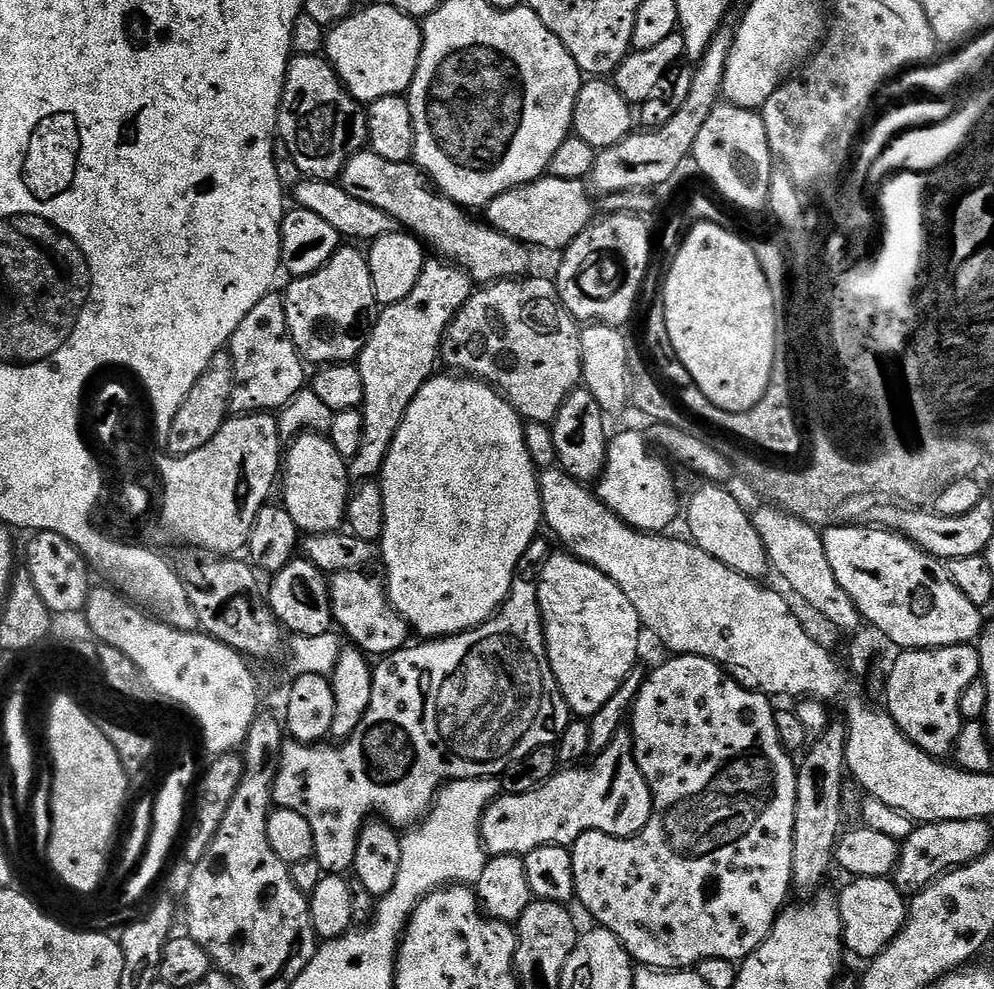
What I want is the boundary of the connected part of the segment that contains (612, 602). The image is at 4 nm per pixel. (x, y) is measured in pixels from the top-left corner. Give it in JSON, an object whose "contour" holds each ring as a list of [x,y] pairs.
{"contour":[[[553,551],[543,564],[539,565],[536,593],[538,606],[544,623],[544,648],[548,651],[548,661],[552,667],[554,678],[558,682],[560,692],[568,704],[569,713],[580,718],[590,718],[614,698],[614,690],[622,686],[622,682],[633,668],[637,667],[636,655],[640,652],[640,632],[642,625],[638,618],[638,610],[630,603],[630,598],[618,590],[618,586],[602,570],[593,564],[582,562],[577,556],[567,551]]]}

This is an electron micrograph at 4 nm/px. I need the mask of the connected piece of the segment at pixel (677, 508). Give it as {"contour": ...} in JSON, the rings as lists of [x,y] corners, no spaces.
{"contour":[[[617,431],[609,439],[608,457],[606,458],[606,466],[604,473],[600,476],[598,483],[595,485],[594,491],[612,512],[617,512],[627,524],[637,528],[639,532],[655,532],[663,533],[667,524],[672,524],[676,520],[676,515],[682,512],[682,496],[676,493],[676,480],[672,477],[672,472],[652,453],[652,448],[648,445],[649,437],[642,433],[634,433],[628,431]]]}

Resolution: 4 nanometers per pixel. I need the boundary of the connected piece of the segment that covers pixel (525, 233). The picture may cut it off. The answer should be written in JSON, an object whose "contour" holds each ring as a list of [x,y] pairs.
{"contour":[[[545,174],[539,180],[525,184],[523,188],[511,188],[486,206],[487,224],[494,230],[514,238],[519,244],[536,248],[549,248],[559,253],[571,249],[572,243],[585,228],[593,223],[596,208],[584,193],[585,181],[570,178],[554,178]]]}

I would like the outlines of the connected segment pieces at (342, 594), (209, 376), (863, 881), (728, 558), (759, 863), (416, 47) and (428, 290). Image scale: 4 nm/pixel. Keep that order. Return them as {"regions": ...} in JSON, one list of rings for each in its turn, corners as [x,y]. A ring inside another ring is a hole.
{"regions":[[[[368,570],[337,572],[331,577],[332,619],[335,627],[361,652],[372,658],[383,658],[409,643],[410,629],[388,600],[385,581],[370,573]]],[[[225,350],[214,354],[210,366],[194,382],[190,394],[186,394],[186,402],[178,406],[178,414],[174,414],[174,422],[170,422],[170,434],[166,445],[167,455],[185,456],[194,454],[194,450],[206,446],[218,430],[222,430],[225,420],[229,419],[230,409],[228,403],[232,397],[232,387],[234,386],[234,366],[232,365],[232,353]]],[[[858,876],[847,882],[849,884],[838,892],[844,946],[849,953],[853,952],[854,955],[861,956],[864,962],[868,962],[873,956],[883,952],[885,946],[904,929],[908,922],[909,901],[891,879],[882,876]]],[[[716,482],[701,483],[701,488],[696,488],[692,492],[692,497],[686,500],[686,516],[688,512],[688,532],[691,543],[697,544],[702,550],[706,550],[706,554],[710,554],[714,558],[718,558],[718,562],[722,562],[726,566],[730,566],[730,570],[734,570],[743,576],[749,576],[754,581],[763,581],[763,576],[770,572],[768,562],[768,551],[762,542],[762,538],[758,534],[758,530],[754,526],[750,512],[747,512],[730,493],[727,487],[721,486]]],[[[673,655],[672,660],[668,660],[665,664],[657,666],[653,672],[647,673],[644,685],[640,687],[640,693],[636,696],[636,702],[630,709],[630,731],[632,734],[632,753],[636,755],[638,766],[642,770],[642,774],[646,778],[646,782],[652,791],[652,813],[650,814],[650,822],[646,822],[646,826],[636,836],[621,838],[618,836],[608,836],[604,832],[583,832],[575,842],[570,846],[572,854],[572,865],[574,866],[574,886],[576,887],[575,899],[580,900],[580,904],[593,916],[595,923],[599,927],[610,930],[618,938],[618,942],[622,942],[622,946],[632,957],[637,965],[645,968],[654,968],[657,970],[692,970],[696,965],[700,964],[706,958],[726,958],[737,962],[743,961],[757,948],[767,936],[772,934],[772,926],[776,923],[776,917],[780,915],[785,907],[788,892],[792,888],[792,859],[794,858],[794,814],[796,813],[796,777],[797,765],[792,760],[793,757],[782,746],[782,742],[778,738],[778,726],[776,725],[776,712],[772,708],[773,701],[769,699],[765,693],[759,690],[751,692],[748,688],[743,688],[736,680],[731,680],[727,676],[729,673],[725,671],[721,665],[715,660],[708,660],[705,656],[682,656]]],[[[390,2],[384,4],[372,4],[369,8],[353,11],[342,22],[331,25],[327,29],[324,38],[323,55],[326,57],[332,69],[338,74],[338,78],[344,84],[344,89],[354,97],[359,104],[365,106],[372,104],[378,98],[387,96],[404,96],[408,87],[414,82],[414,74],[418,70],[420,55],[424,49],[424,29],[421,21],[412,16],[402,14]]],[[[428,258],[422,266],[418,286],[402,302],[387,305],[377,315],[358,357],[364,395],[362,446],[358,446],[358,454],[354,454],[348,465],[349,481],[372,482],[383,472],[398,426],[402,426],[402,418],[418,390],[437,371],[436,360],[438,364],[442,356],[444,335],[473,291],[474,281],[464,269],[443,258]]]]}

